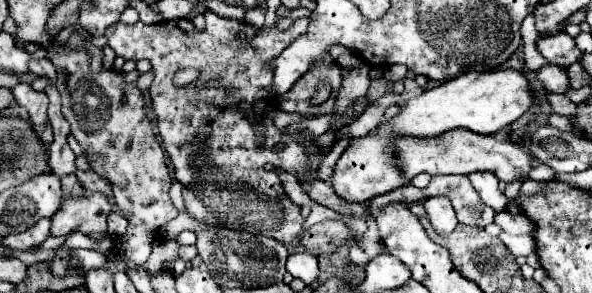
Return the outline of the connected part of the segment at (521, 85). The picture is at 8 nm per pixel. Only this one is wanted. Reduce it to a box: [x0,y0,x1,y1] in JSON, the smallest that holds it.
[332,70,532,202]

